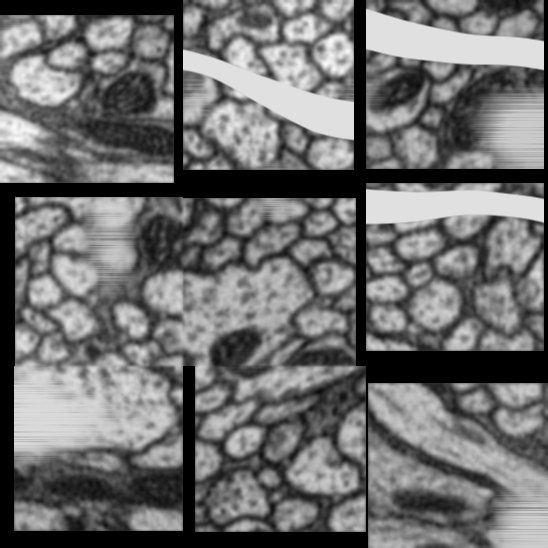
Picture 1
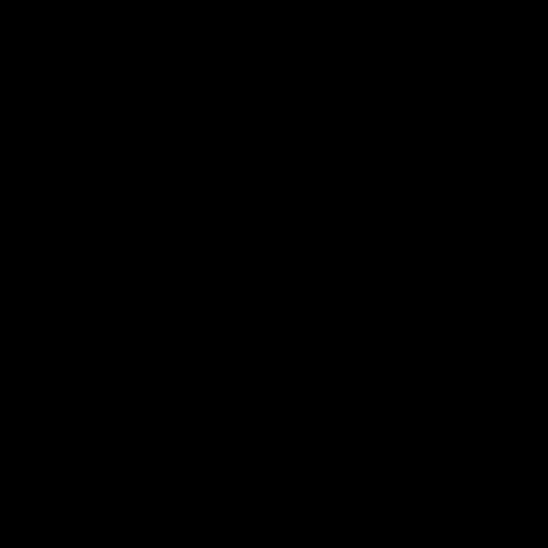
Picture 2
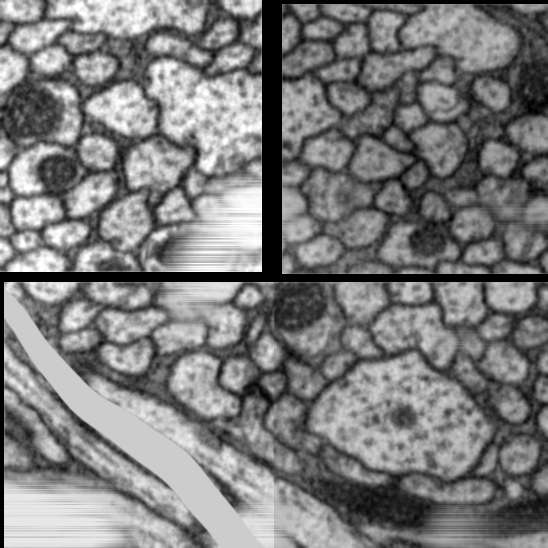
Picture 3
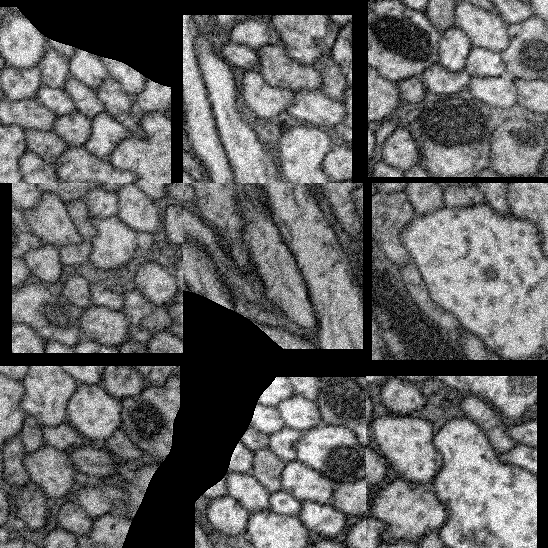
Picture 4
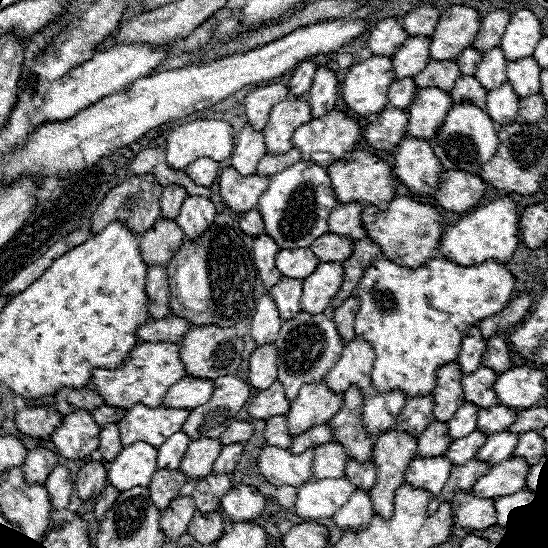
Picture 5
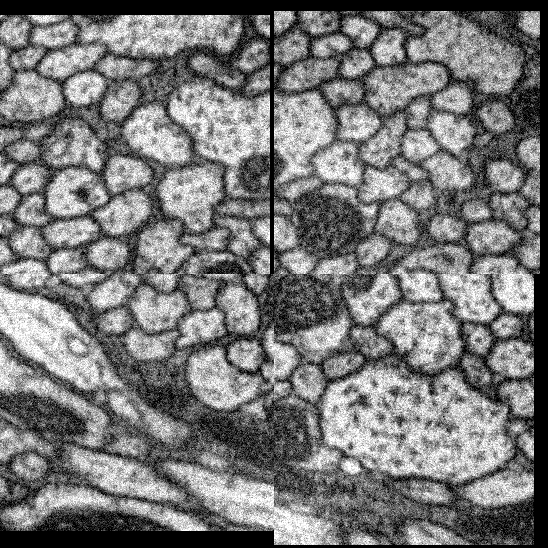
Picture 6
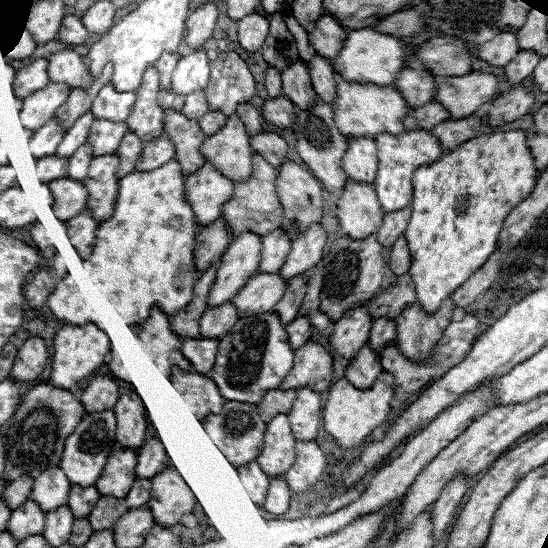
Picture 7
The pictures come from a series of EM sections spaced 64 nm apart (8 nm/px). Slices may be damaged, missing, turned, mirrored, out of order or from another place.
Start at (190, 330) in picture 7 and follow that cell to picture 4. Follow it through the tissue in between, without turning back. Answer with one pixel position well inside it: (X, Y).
(431, 546)

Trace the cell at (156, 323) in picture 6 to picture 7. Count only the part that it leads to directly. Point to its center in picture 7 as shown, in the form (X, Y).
(278, 455)

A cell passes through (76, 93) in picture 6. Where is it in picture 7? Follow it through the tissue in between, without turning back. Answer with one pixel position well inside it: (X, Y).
(0, 405)

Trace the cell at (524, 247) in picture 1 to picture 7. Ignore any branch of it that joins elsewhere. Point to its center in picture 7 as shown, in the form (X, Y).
(196, 396)

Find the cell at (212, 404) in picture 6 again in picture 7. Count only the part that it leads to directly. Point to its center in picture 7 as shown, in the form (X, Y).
(348, 415)

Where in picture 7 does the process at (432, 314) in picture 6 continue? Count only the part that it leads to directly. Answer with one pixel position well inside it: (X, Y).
(393, 186)

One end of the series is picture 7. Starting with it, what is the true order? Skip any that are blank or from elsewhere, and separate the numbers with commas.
7, 3, 4, 5, 1, 6

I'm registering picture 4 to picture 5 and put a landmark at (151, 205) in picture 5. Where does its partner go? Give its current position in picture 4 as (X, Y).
(396, 205)

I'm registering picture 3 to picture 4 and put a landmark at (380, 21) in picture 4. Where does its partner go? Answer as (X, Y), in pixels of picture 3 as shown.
(171, 250)

